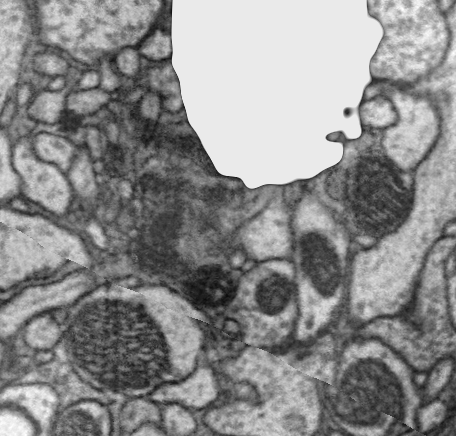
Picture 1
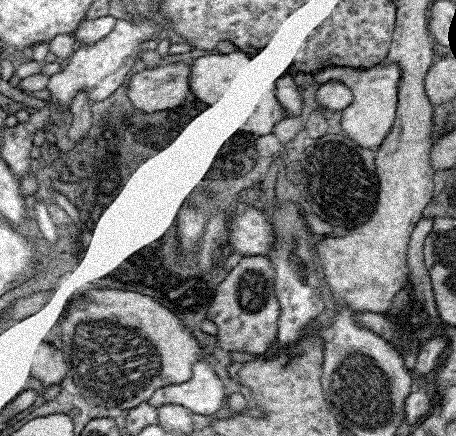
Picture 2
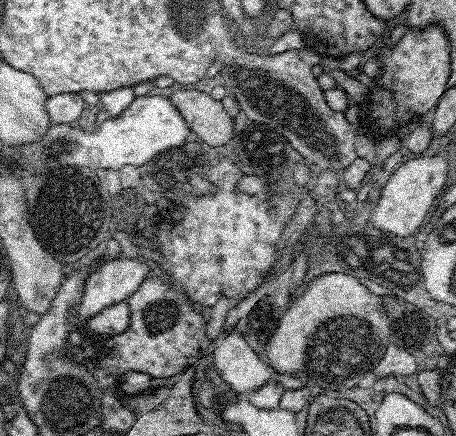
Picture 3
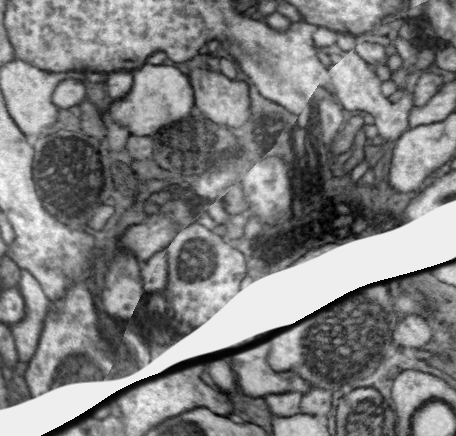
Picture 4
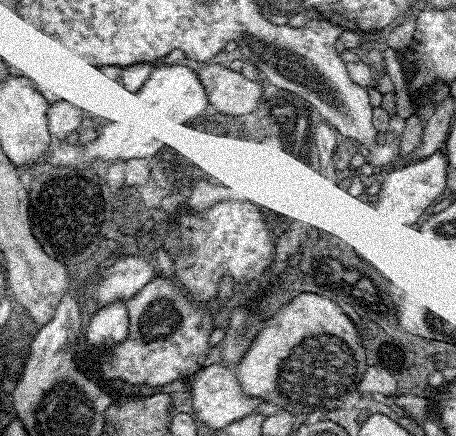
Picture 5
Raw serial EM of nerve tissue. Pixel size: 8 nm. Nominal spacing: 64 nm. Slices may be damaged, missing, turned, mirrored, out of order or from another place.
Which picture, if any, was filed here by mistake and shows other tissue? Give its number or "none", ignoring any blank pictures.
none

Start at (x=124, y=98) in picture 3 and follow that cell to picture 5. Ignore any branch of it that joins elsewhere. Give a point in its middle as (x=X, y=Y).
(x=134, y=78)

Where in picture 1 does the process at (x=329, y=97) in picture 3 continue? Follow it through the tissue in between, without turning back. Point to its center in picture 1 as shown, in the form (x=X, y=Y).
(x=82, y=104)

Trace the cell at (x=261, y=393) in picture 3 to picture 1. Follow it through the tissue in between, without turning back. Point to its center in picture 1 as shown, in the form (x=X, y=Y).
(x=177, y=420)

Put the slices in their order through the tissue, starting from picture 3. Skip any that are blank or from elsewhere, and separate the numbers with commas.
3, 5, 4, 2, 1

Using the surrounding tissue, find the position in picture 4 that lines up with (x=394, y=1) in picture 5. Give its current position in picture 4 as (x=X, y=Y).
(x=372, y=0)

